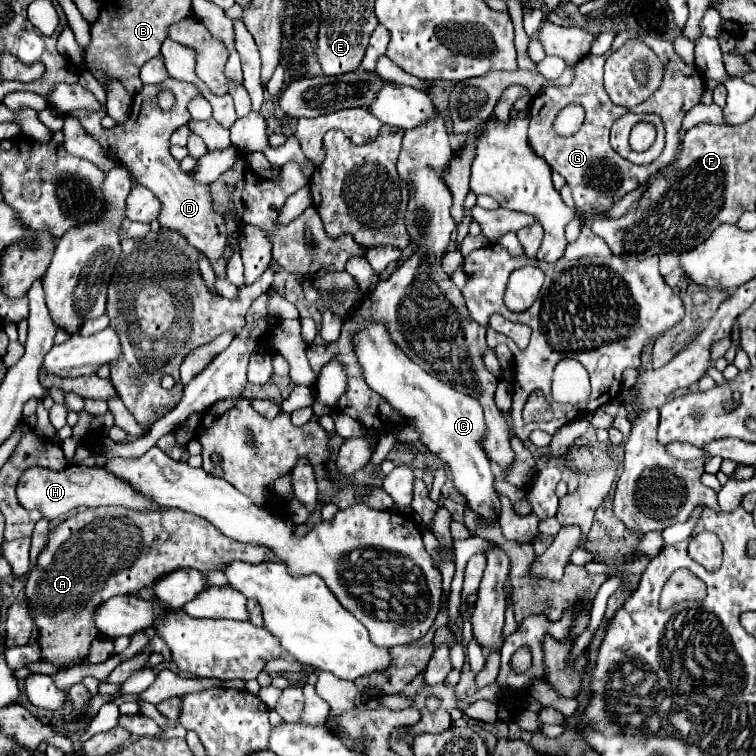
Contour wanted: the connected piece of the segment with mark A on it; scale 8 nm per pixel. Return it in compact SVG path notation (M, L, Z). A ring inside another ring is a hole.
M108 507L104 515L96 515L96 509L70 513L68 519L56 525L46 549L42 549L26 577L26 605L34 617L40 647L44 647L44 661L58 669L86 661L92 641L100 637L92 623L92 611L112 595L134 595L178 567L194 567L208 573L222 571L224 563L232 561L262 563L268 555L266 547L226 539L206 519L180 509L138 513L124 507Z

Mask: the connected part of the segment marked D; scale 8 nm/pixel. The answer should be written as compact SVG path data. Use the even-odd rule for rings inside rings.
M168 78L160 85L144 85L142 91L136 93L134 109L130 111L130 119L126 121L126 125L118 125L118 127L112 127L112 129L102 129L100 119L106 113L104 109L102 111L78 109L78 111L72 111L70 115L80 119L82 127L102 145L102 149L110 157L120 159L130 169L130 173L134 177L138 177L138 183L148 187L160 199L160 203L162 203L162 211L158 215L160 225L182 233L198 251L202 251L208 259L214 261L222 255L222 251L226 247L224 217L214 211L212 195L208 191L208 185L196 183L190 173L180 169L180 163L168 151L170 135L178 127L182 127L190 121L186 105L196 95L198 95L198 89L194 87L194 84ZM164 89L172 91L174 97L176 97L176 103L170 111L160 111L160 107L156 105L156 95Z

